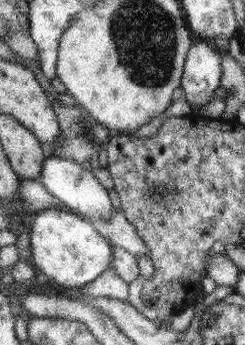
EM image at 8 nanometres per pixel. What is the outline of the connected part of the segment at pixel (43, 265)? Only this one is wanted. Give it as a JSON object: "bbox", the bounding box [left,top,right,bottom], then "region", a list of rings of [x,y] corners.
{"bbox":[30,208,113,288],"region":[[[48,208],[35,213],[31,225],[30,248],[34,267],[59,288],[80,288],[111,268],[113,246],[95,230],[90,221],[73,212]]]}

